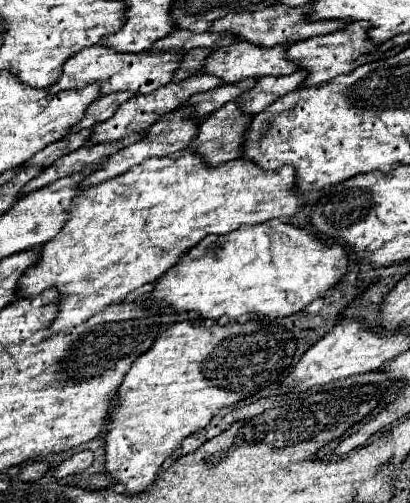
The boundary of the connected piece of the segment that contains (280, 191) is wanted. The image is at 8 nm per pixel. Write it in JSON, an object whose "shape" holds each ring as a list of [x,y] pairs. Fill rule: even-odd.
{"shape":[[[184,149],[172,157],[152,157],[144,165],[134,165],[120,177],[104,181],[100,185],[80,191],[68,207],[68,219],[60,233],[46,241],[40,249],[36,265],[28,267],[20,277],[18,297],[42,293],[46,289],[58,291],[58,315],[48,329],[40,329],[38,337],[50,337],[74,325],[80,325],[88,317],[100,313],[112,303],[120,303],[130,291],[154,283],[162,277],[190,247],[194,247],[206,235],[224,235],[236,231],[240,225],[256,225],[276,217],[290,217],[298,213],[304,199],[292,191],[294,169],[292,165],[280,167],[280,171],[262,171],[246,159],[234,159],[226,165],[208,167]]]}

